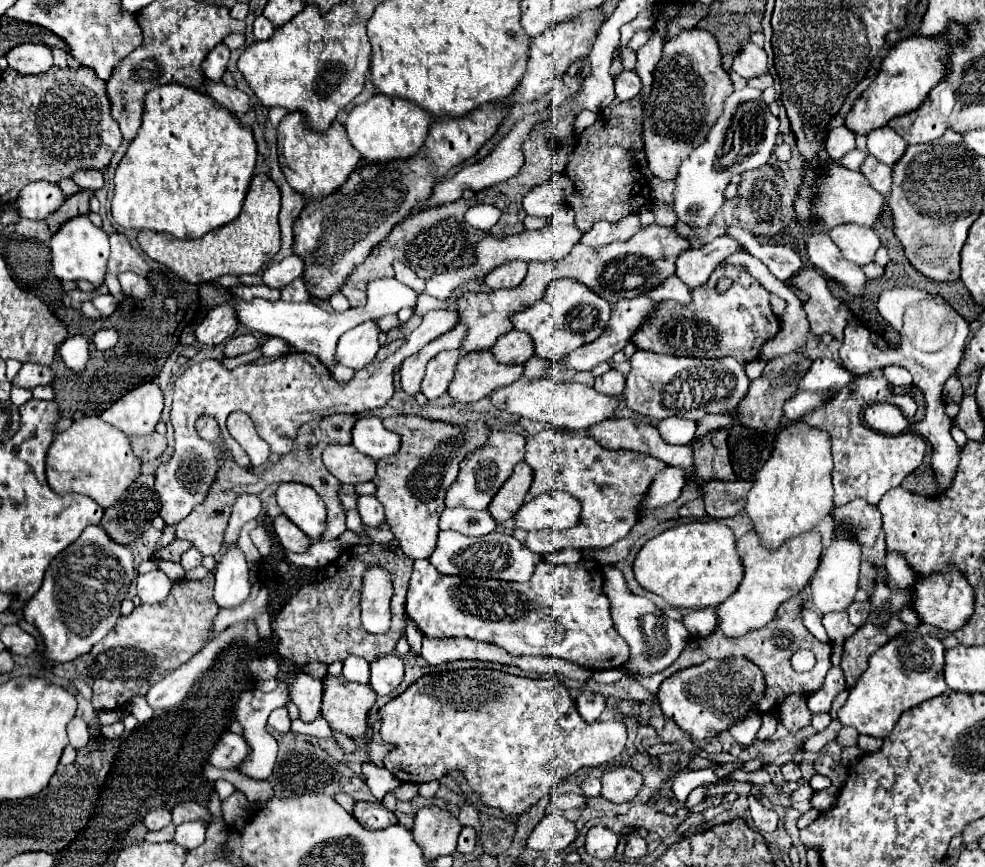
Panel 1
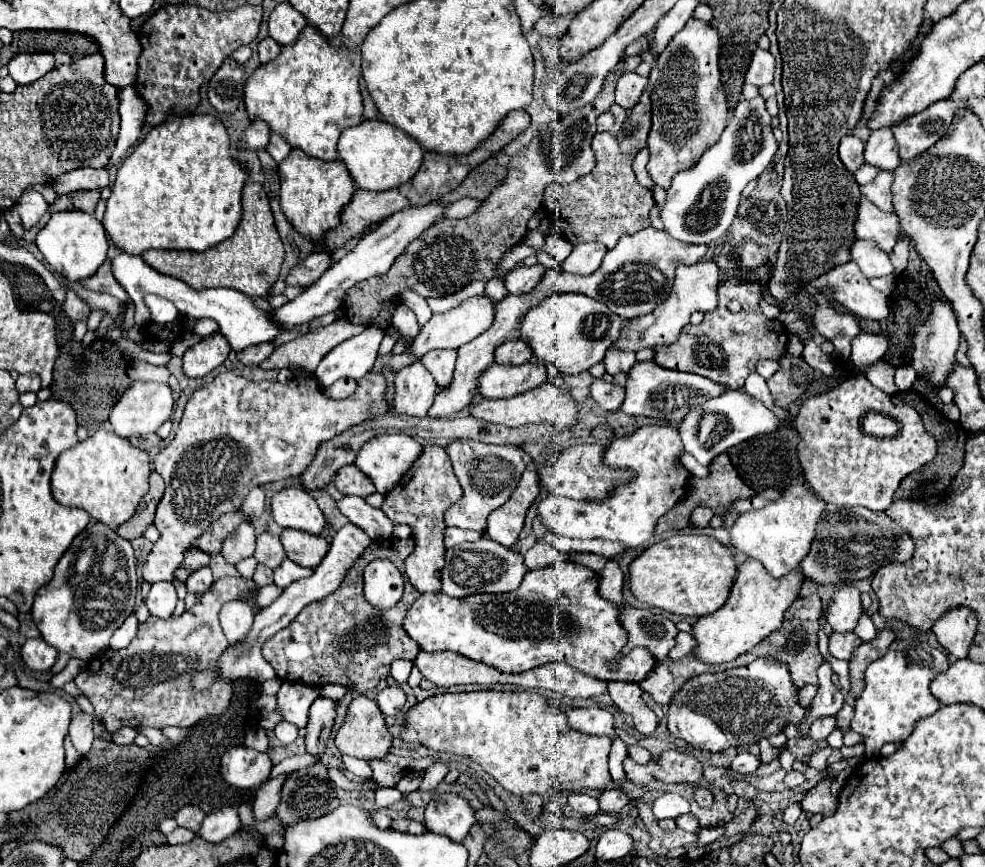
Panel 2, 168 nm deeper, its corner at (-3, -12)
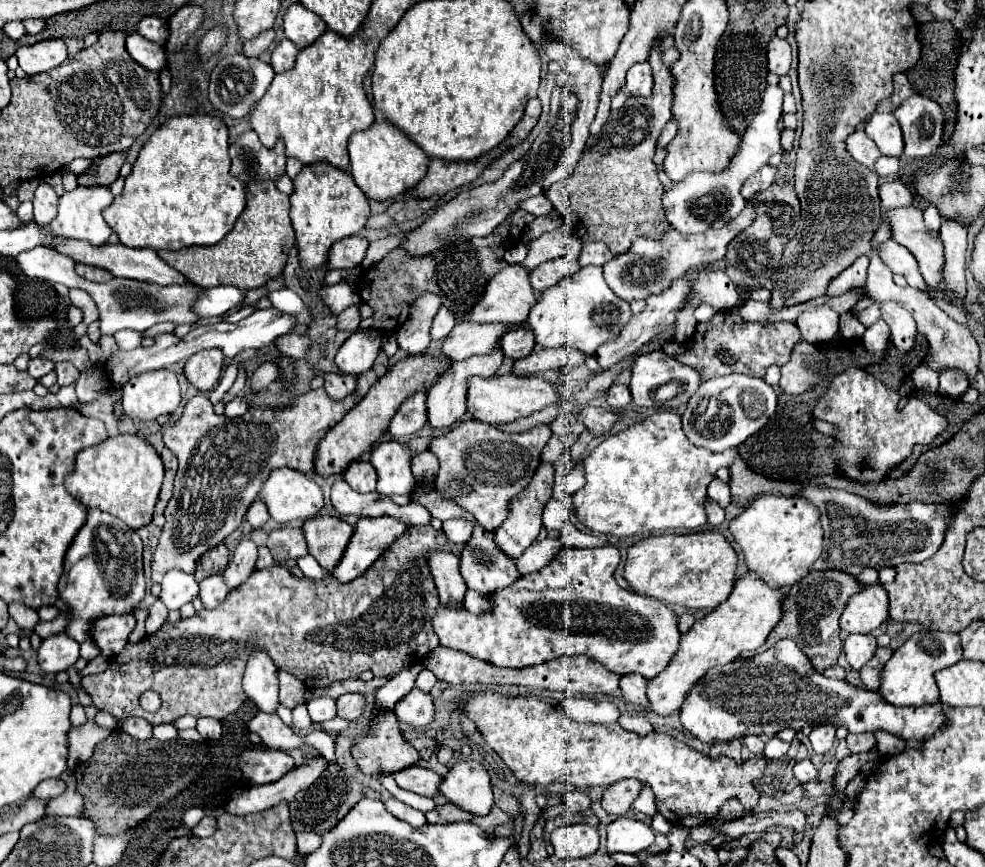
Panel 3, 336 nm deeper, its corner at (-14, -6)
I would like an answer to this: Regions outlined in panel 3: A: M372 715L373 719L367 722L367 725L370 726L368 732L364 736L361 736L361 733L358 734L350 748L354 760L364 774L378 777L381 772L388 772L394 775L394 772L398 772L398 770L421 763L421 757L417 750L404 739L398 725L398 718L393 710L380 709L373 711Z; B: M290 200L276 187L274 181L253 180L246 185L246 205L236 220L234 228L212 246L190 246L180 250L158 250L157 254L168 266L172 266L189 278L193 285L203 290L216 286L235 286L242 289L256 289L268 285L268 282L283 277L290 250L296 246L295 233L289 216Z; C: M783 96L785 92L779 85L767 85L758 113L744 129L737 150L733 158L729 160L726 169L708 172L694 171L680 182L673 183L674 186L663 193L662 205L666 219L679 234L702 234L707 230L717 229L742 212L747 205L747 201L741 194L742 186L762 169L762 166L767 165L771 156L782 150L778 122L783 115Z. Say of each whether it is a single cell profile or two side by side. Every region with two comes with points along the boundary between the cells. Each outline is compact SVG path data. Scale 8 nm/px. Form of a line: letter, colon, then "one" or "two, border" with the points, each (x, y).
A: one
B: one
C: one

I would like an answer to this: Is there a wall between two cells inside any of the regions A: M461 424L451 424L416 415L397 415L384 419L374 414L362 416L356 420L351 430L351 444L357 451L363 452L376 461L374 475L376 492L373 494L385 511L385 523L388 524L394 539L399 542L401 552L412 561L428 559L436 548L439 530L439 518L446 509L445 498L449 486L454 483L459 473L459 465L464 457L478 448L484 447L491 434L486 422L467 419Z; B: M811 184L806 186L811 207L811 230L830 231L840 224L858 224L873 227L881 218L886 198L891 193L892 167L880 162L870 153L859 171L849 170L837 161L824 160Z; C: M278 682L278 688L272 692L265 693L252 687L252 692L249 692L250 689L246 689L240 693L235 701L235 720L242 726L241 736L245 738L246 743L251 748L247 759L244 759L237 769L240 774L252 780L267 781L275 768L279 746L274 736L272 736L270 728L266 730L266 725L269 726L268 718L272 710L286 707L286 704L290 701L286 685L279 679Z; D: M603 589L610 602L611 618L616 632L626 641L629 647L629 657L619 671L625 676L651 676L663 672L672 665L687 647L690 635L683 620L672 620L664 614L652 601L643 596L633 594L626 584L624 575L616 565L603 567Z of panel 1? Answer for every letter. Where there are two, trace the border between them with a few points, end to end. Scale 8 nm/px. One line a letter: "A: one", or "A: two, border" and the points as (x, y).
A: two, border (383, 419), (382, 424), (394, 432), (400, 441), (394, 452), (376, 461)
B: two, border (859, 170), (867, 181), (885, 198)
C: one
D: one

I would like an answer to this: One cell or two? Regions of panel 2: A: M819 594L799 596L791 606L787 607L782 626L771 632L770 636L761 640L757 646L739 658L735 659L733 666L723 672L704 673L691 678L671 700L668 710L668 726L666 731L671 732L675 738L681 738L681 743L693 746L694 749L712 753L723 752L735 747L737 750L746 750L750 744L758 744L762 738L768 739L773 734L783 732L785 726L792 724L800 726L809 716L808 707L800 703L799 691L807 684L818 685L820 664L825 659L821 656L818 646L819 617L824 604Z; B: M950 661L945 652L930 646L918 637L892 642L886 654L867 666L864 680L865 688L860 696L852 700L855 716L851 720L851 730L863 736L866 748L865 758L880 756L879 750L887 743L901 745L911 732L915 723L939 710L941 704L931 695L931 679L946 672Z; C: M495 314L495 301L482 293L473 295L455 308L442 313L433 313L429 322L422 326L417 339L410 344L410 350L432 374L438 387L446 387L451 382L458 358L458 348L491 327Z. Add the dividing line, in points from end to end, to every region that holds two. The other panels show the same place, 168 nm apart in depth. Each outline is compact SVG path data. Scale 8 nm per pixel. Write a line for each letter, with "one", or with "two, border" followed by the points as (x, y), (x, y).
A: two, border (741, 666), (761, 655), (771, 655), (787, 665), (790, 671), (790, 678), (799, 689)
B: one
C: two, border (457, 349), (431, 349), (418, 359)

